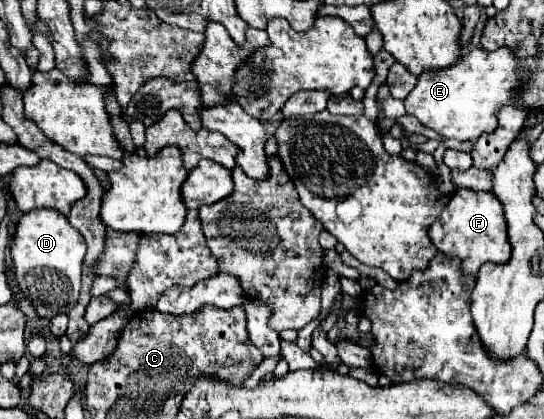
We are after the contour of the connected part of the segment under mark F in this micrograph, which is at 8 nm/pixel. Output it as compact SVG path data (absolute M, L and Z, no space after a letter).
M466 187L456 189L442 215L430 227L432 243L444 255L456 255L462 259L462 271L476 275L486 261L506 263L510 259L510 241L506 235L506 219L502 203L490 191L470 191Z

